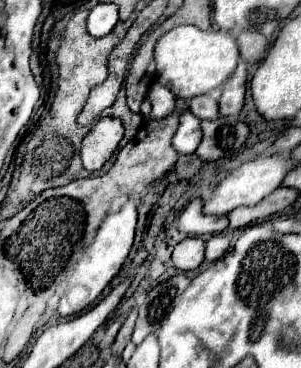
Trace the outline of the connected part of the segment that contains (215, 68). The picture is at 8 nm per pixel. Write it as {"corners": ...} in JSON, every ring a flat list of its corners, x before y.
{"corners":[[178,26,166,32,156,44,156,72,158,82,170,88,178,98,194,98,208,94,224,84,238,64,236,38,222,30,200,30,198,26]]}

